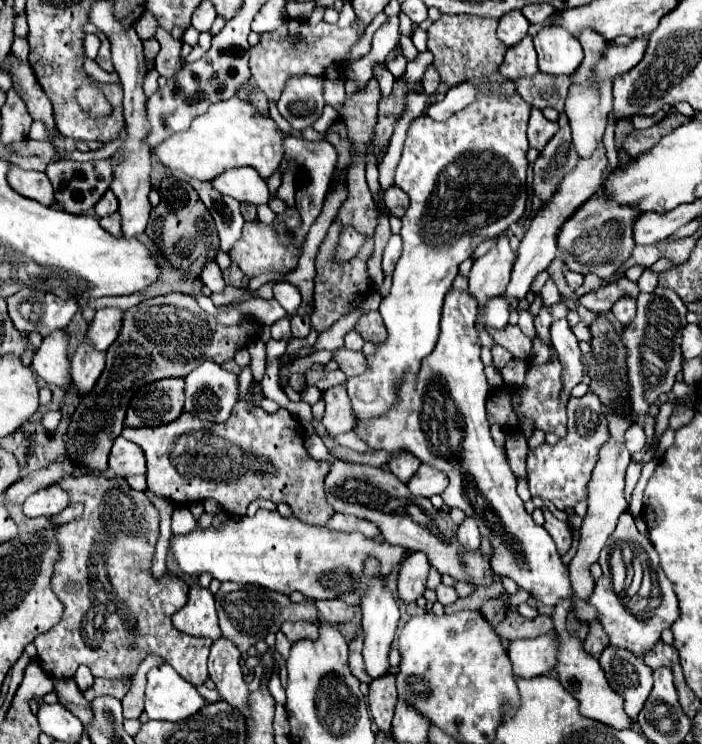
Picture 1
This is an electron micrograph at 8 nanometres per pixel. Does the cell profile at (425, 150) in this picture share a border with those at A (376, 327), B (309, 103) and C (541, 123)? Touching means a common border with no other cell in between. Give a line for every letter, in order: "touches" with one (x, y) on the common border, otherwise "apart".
A: touches (385, 327)
B: apart
C: touches (526, 127)

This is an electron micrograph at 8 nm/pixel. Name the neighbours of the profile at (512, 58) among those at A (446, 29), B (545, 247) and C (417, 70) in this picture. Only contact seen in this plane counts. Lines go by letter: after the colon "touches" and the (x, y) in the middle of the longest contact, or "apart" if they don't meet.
A: touches (503, 59)
B: apart
C: apart

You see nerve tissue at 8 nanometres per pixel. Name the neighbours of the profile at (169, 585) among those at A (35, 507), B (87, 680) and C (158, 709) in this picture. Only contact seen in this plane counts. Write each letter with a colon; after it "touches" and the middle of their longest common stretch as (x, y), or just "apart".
A: touches (65, 491)
B: touches (87, 667)
C: touches (179, 674)

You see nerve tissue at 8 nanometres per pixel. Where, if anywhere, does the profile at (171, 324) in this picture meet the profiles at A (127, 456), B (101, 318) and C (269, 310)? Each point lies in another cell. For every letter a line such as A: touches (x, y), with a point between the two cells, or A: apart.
A: touches (111, 448)
B: touches (119, 331)
C: touches (255, 317)

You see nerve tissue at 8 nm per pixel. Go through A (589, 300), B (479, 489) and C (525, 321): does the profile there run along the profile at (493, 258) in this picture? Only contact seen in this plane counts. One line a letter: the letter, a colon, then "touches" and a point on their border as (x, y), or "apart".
A: apart
B: touches (473, 298)
C: apart

